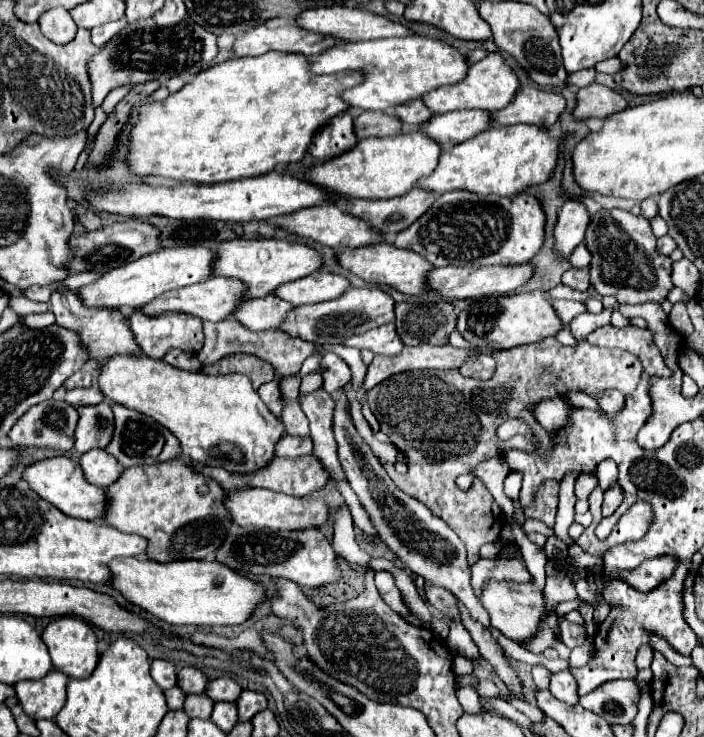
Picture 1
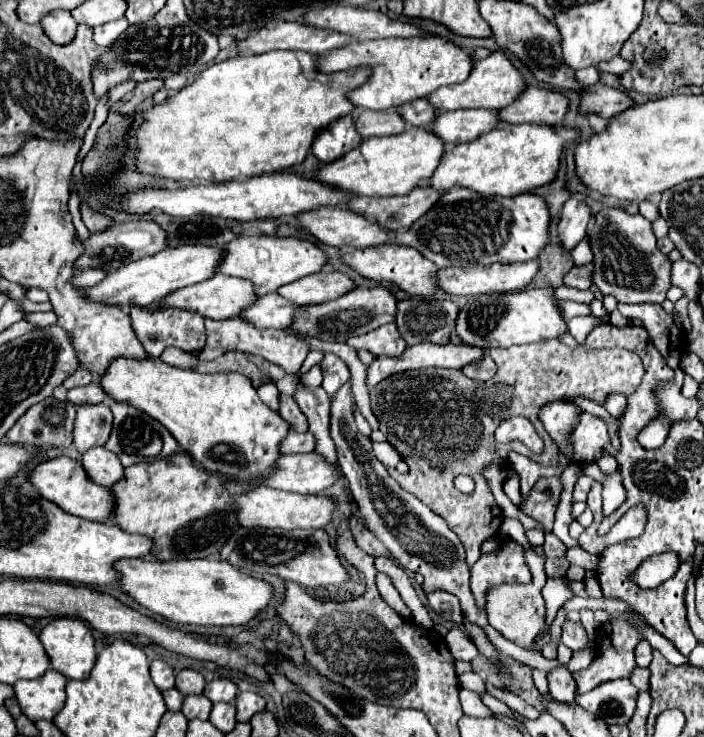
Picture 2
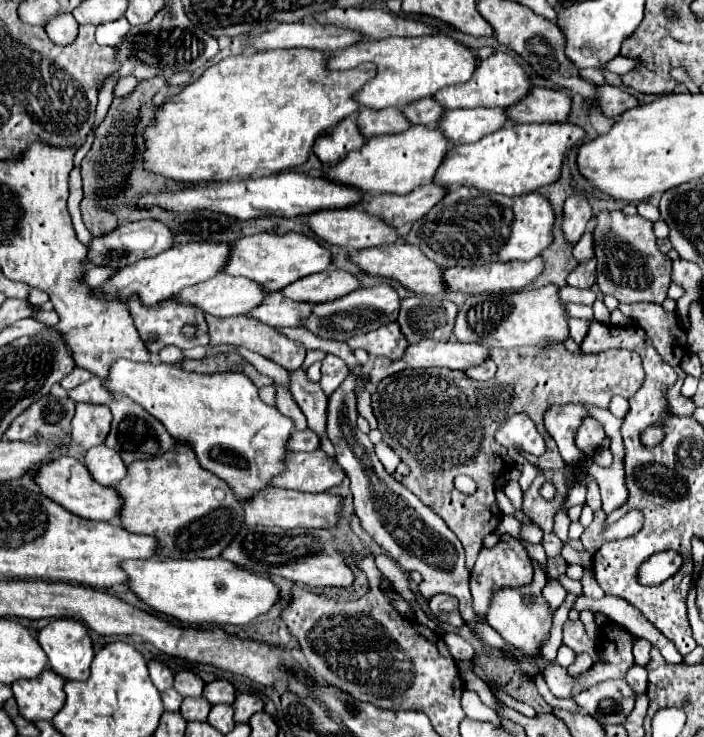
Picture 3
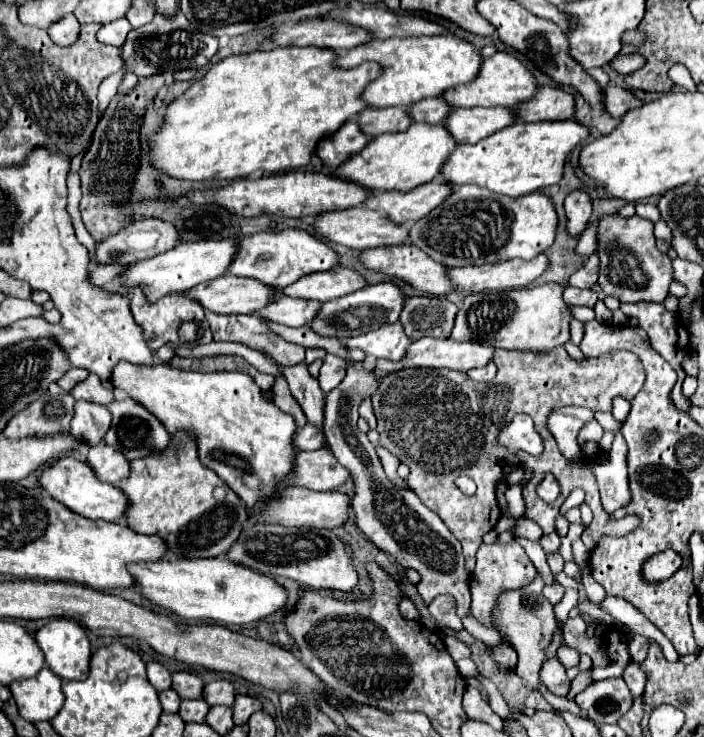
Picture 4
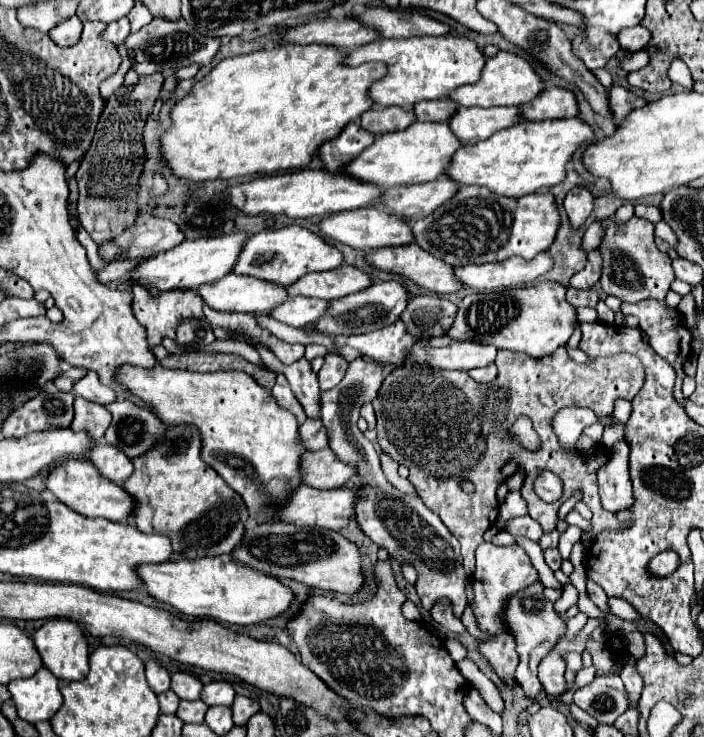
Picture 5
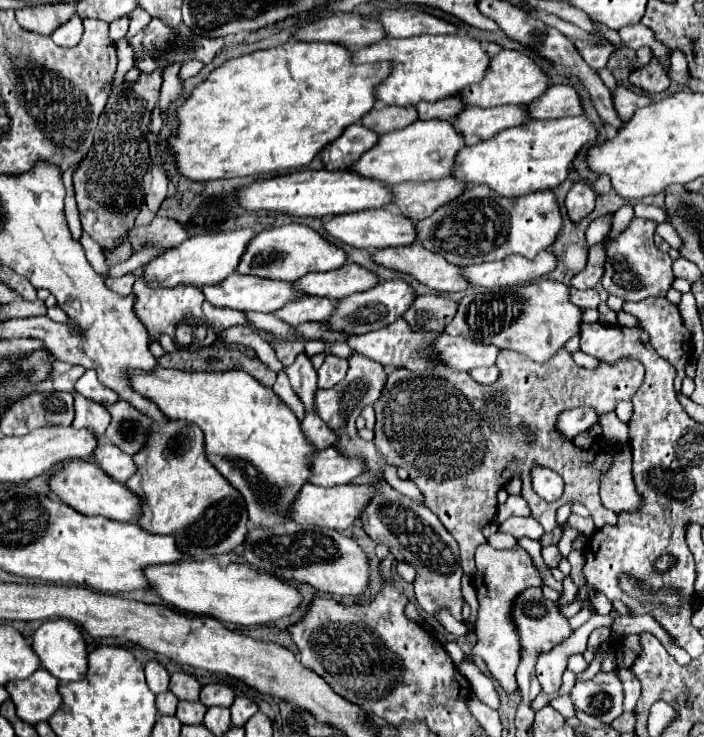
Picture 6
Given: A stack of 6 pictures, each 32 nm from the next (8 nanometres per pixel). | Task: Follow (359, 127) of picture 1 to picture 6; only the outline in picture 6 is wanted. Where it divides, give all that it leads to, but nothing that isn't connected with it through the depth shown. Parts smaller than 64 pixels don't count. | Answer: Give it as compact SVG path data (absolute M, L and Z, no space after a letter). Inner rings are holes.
M380 106L370 110L364 118L362 124L374 132L378 132L380 136L392 130L400 130L410 126L412 122L418 120L418 112L416 108L400 108L400 106Z

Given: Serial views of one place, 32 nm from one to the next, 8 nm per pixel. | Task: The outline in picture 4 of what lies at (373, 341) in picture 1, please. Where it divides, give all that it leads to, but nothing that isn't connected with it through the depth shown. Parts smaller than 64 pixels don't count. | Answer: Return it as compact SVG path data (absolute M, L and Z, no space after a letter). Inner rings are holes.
M396 322L396 324L384 324L384 328L372 330L364 336L352 336L344 340L344 344L350 348L360 348L366 356L374 356L376 360L384 358L396 362L406 356L412 338L404 336L402 324Z

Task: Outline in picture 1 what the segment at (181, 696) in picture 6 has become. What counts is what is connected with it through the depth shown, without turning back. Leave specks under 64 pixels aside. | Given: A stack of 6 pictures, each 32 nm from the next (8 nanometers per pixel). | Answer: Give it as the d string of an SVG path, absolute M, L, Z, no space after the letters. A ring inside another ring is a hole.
M182 668L178 672L178 688L184 694L202 694L206 688L206 676L196 668Z

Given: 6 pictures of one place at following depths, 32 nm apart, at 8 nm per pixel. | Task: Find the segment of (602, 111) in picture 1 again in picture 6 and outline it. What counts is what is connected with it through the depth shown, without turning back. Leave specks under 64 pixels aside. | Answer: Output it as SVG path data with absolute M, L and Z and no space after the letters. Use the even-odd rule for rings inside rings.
M618 86L614 90L614 106L616 106L616 112L618 112L618 116L622 120L630 120L632 114L638 108L644 108L644 106L648 106L652 102L654 102L652 98L636 94L636 92L632 92L630 88L624 88L624 86Z

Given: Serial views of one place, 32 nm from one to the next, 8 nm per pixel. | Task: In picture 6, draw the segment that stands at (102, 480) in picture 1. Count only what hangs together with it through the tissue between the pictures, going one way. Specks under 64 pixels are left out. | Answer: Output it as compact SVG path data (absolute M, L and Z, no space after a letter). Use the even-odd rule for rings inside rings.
M100 444L94 452L94 462L114 480L118 482L126 482L128 478L132 478L136 474L136 462L132 460L132 456L128 456L126 452L122 452L120 448L116 448L114 444Z

